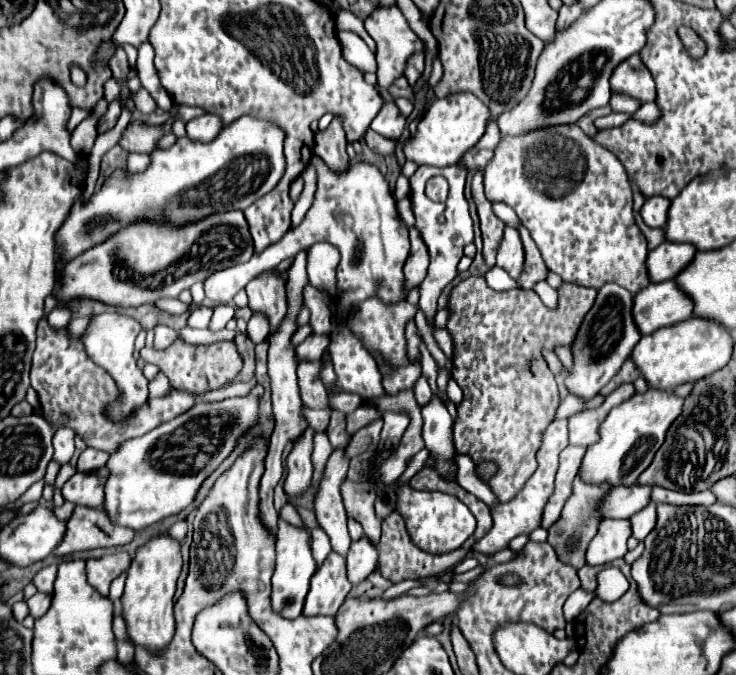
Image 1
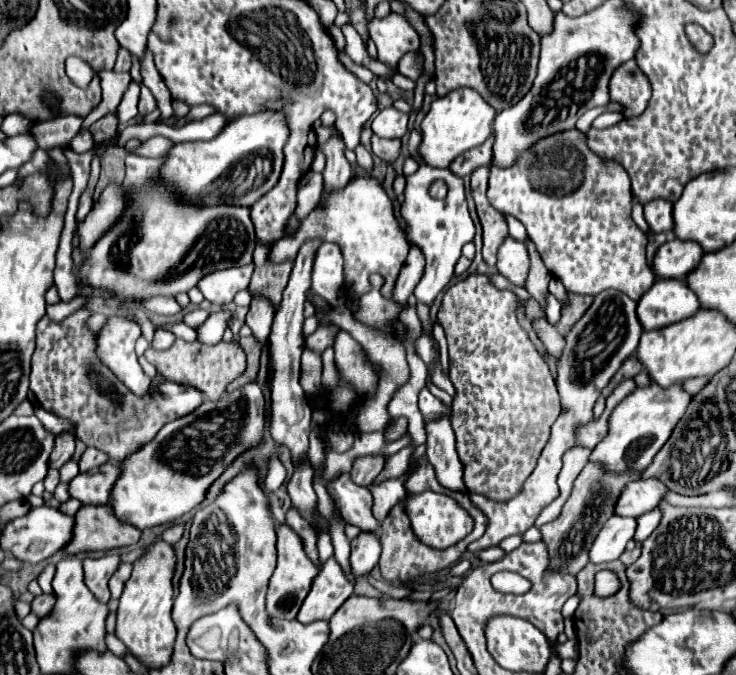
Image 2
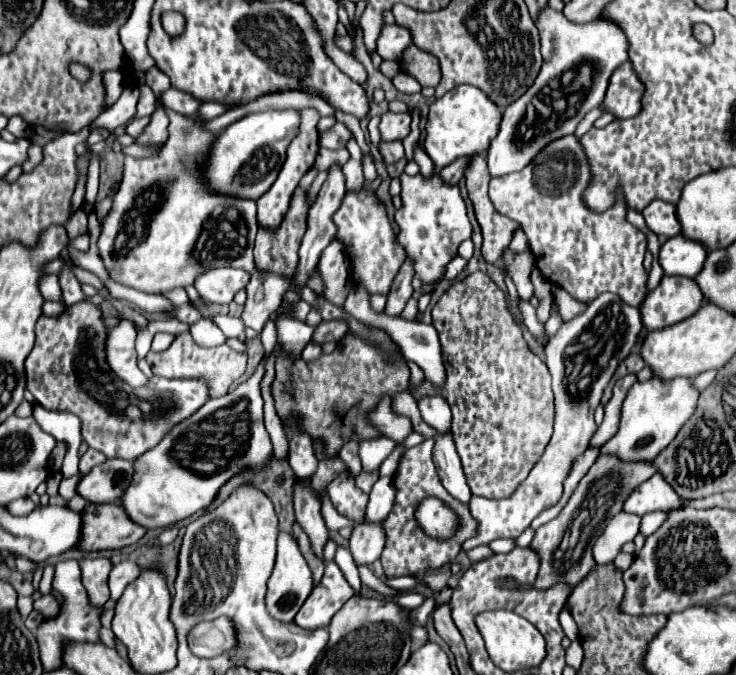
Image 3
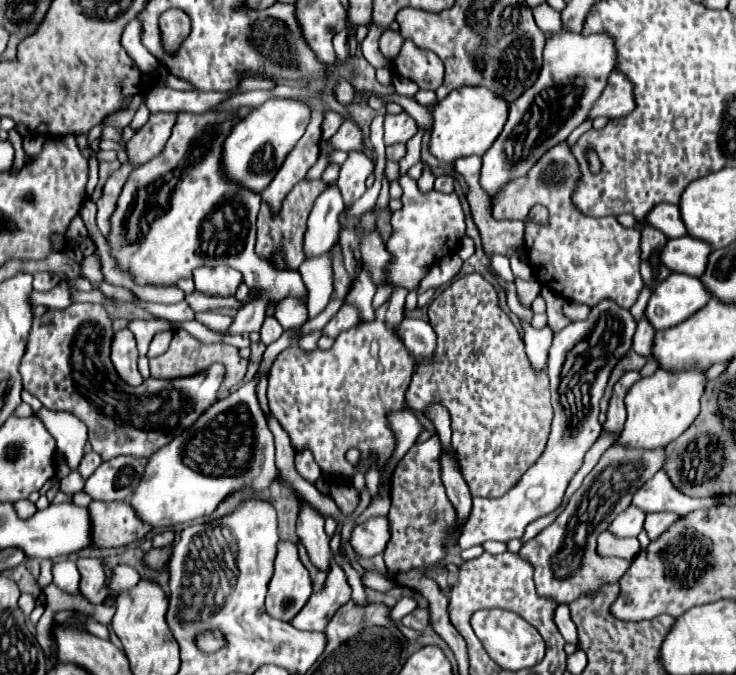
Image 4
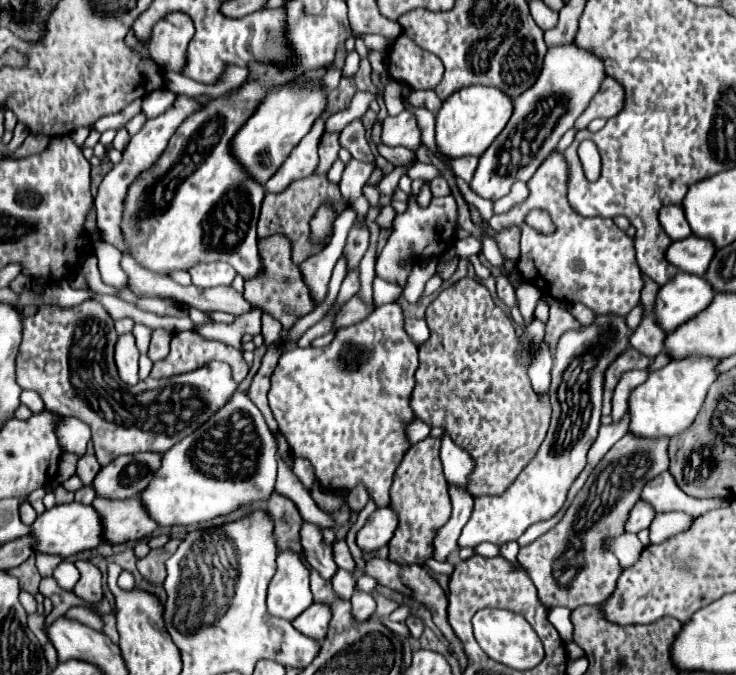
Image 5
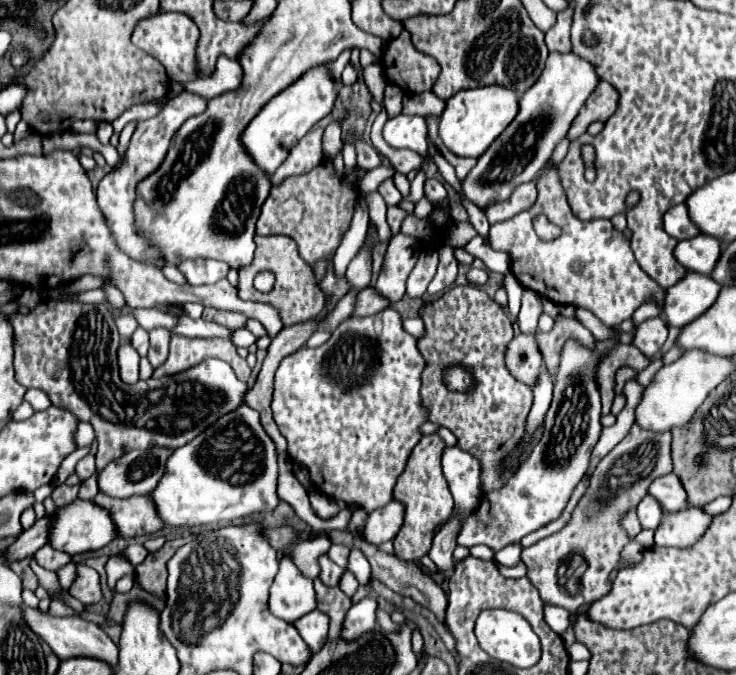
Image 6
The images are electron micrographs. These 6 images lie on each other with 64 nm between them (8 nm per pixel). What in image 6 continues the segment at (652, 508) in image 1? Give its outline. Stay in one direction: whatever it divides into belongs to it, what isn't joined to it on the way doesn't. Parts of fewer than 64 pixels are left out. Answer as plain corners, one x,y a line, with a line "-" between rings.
698,508
666,512
654,530
654,544
678,548
694,544
708,526
708,520
710,516
700,512

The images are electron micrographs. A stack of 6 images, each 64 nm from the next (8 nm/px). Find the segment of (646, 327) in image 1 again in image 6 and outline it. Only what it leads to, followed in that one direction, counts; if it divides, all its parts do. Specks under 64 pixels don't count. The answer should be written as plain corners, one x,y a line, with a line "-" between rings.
688,272
680,282
666,288
662,318
668,326
682,328
704,314
706,308
716,302
718,292
720,284
716,284
710,276

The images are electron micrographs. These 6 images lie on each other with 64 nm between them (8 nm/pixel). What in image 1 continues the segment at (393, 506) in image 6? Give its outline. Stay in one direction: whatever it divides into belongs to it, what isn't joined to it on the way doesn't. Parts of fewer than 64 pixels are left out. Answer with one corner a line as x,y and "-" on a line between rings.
362,538
358,542
352,542
348,552
348,580
350,584
364,582
376,568
378,550
370,544
368,538

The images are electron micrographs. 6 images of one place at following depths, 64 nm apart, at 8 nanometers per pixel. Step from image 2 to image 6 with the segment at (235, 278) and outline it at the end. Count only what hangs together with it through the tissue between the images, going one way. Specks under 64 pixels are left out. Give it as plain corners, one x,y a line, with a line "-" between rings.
186,260
178,266
178,270
186,276
188,284
202,286
202,284
216,284
218,280
228,276
230,266
218,260

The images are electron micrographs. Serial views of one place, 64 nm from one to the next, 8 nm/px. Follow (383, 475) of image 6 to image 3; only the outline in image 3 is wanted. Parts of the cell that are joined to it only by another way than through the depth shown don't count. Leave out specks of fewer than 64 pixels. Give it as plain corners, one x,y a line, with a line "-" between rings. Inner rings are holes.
408,258
404,262
404,266
400,268
398,276
394,278
394,284
392,284
392,290
388,294
388,308
386,308
386,314
390,316
398,316
406,302
410,300
414,288
412,288
412,278
414,278
414,260
-
344,336
344,348
332,354
322,354
316,362
306,364
302,358
290,362
286,356
276,358
276,382
272,394
276,400
276,412
286,418
292,412
302,414
300,424
312,436
316,446
316,458
336,456
344,442
366,440
378,436
378,432
366,422
366,412
374,408
382,394
394,396
408,386
408,366
402,356
384,360
380,352
368,342

